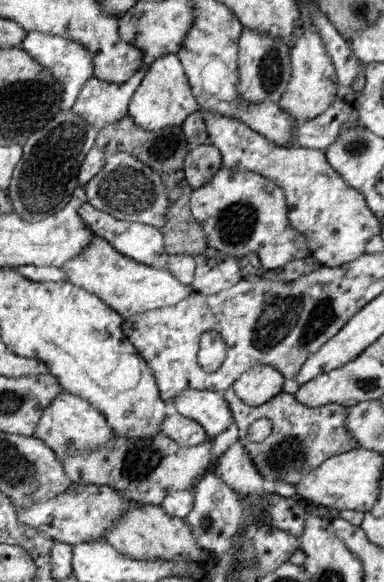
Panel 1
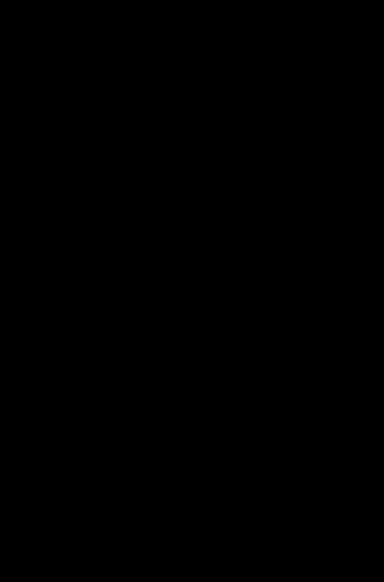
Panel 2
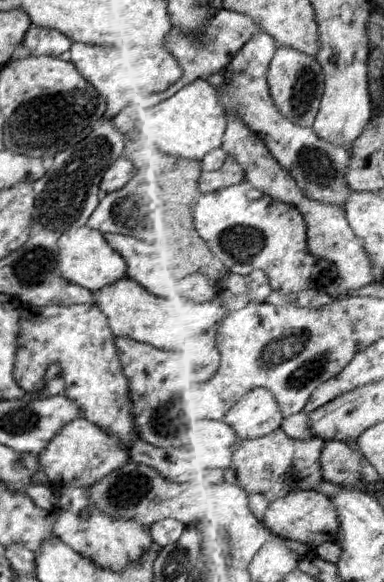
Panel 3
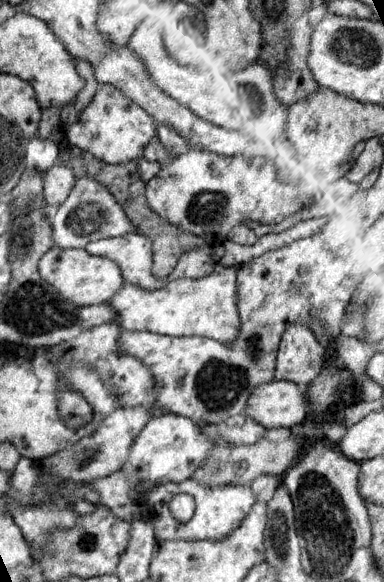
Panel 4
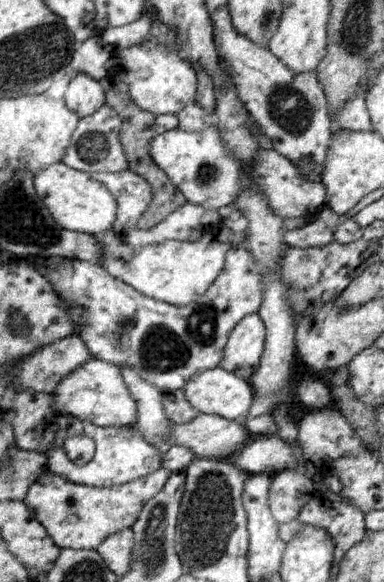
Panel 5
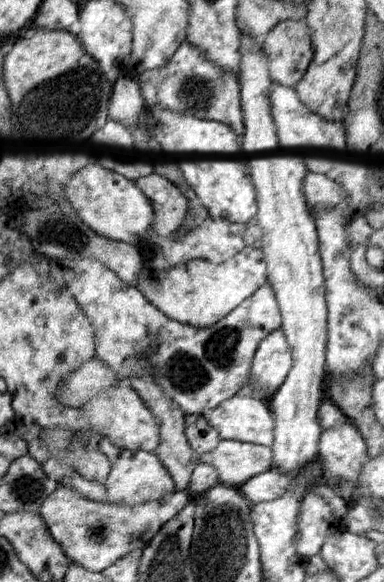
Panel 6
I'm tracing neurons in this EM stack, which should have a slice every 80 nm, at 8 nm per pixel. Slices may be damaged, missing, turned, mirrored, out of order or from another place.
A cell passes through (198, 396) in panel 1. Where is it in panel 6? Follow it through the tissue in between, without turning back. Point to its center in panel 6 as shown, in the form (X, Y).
(241, 419)

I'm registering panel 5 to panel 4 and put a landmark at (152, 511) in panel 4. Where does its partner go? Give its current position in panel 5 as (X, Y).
(50, 444)

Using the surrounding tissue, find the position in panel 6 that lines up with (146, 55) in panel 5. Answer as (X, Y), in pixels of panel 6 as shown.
(176, 106)

